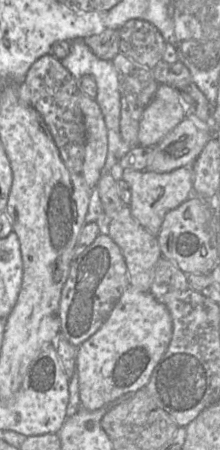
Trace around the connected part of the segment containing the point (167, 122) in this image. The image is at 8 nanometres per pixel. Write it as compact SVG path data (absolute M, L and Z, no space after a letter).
M160 84L141 117L138 145L156 146L186 116L179 92L171 85Z

